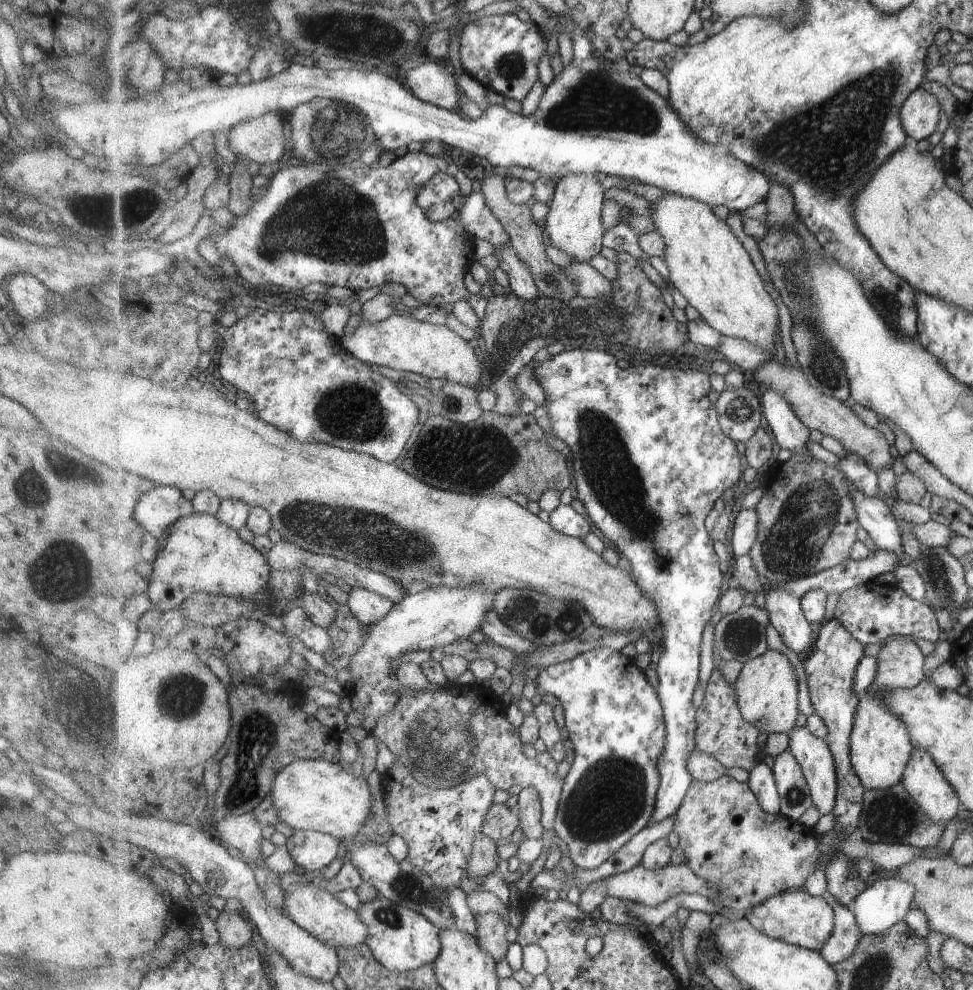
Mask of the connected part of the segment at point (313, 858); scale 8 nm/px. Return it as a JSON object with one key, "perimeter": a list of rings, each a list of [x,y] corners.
{"perimeter":[[[293,831],[294,834],[287,839],[286,845],[298,870],[321,870],[340,856],[342,842],[332,835],[320,831]]]}

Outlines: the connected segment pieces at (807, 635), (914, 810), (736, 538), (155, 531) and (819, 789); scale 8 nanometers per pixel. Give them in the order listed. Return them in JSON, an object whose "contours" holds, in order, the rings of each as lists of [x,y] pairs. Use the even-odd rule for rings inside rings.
{"contours":[[[[778,587],[765,595],[770,623],[782,637],[783,643],[796,655],[809,656],[813,653],[818,644],[818,632],[805,616],[801,599]]],[[[902,782],[889,789],[870,789],[865,792],[864,810],[860,819],[860,828],[865,841],[907,844],[919,849],[927,849],[941,843],[947,825],[948,823],[945,822],[935,823],[927,819]]],[[[756,506],[738,514],[732,532],[731,558],[750,555],[759,533],[759,516]]],[[[158,485],[147,494],[143,494],[135,511],[136,519],[149,533],[152,542],[156,541],[172,523],[195,513],[192,502],[183,496],[178,487]]],[[[805,725],[789,733],[789,751],[803,768],[815,807],[820,815],[833,812],[839,791],[833,752],[825,739],[812,734]]]]}

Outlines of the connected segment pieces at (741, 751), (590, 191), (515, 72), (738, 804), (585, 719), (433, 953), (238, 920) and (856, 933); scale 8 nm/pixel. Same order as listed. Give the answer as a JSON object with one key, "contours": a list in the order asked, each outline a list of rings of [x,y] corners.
{"contours":[[[[721,660],[719,667],[712,672],[706,687],[702,704],[698,708],[698,730],[696,748],[719,760],[723,767],[741,768],[750,772],[759,764],[759,728],[749,723],[738,706],[736,684],[724,675],[727,662]]],[[[573,173],[560,180],[547,214],[546,232],[556,248],[566,251],[578,263],[590,263],[603,252],[605,226],[601,210],[605,206],[605,186],[593,174]]],[[[516,14],[475,19],[463,28],[459,53],[465,71],[487,90],[521,102],[539,80],[539,64],[547,55],[544,31],[533,20],[523,22]]],[[[727,775],[712,782],[694,781],[693,784],[691,784],[691,789],[686,795],[682,808],[677,812],[676,824],[673,832],[675,832],[679,837],[679,846],[684,851],[684,854],[688,859],[687,864],[689,869],[693,870],[697,876],[706,879],[710,883],[711,887],[715,887],[722,892],[722,896],[719,899],[715,898],[709,900],[719,908],[727,907],[739,913],[743,913],[747,909],[761,905],[763,902],[766,902],[769,898],[775,897],[776,895],[785,893],[789,890],[804,888],[803,884],[805,884],[805,880],[807,880],[815,870],[818,870],[823,866],[818,860],[820,856],[818,847],[820,846],[820,838],[824,837],[826,834],[819,836],[819,834],[815,833],[813,827],[809,828],[807,826],[803,826],[801,822],[796,822],[791,818],[786,818],[785,816],[782,816],[781,813],[770,814],[769,812],[766,812],[766,810],[761,807],[757,796],[755,796],[754,792],[750,790],[748,782],[737,782],[735,778],[731,778],[731,776]]],[[[608,647],[594,649],[590,652],[581,654],[572,660],[549,666],[541,672],[537,672],[535,679],[538,680],[537,692],[542,694],[552,694],[564,709],[566,718],[565,727],[569,733],[569,739],[574,745],[576,756],[575,760],[566,776],[564,792],[559,806],[559,813],[556,817],[556,832],[561,840],[567,845],[572,862],[585,870],[599,869],[609,858],[612,858],[619,850],[622,850],[635,837],[640,834],[647,826],[651,826],[650,821],[654,816],[655,806],[657,805],[658,789],[661,786],[661,775],[658,772],[658,759],[662,756],[666,746],[666,715],[659,699],[658,691],[647,682],[643,671],[633,664],[632,658],[627,658],[623,652]]],[[[380,894],[360,907],[363,909],[360,918],[370,928],[370,936],[366,944],[370,947],[375,959],[387,969],[409,971],[420,968],[426,963],[434,964],[443,951],[440,938],[442,929],[418,911],[396,904]]],[[[237,912],[222,913],[216,921],[216,927],[223,946],[231,949],[239,949],[248,946],[255,938],[255,930],[249,922],[243,920],[243,916]]],[[[829,892],[824,895],[834,908],[835,929],[820,954],[831,965],[844,962],[851,957],[860,944],[862,934],[852,908],[837,901]]]]}

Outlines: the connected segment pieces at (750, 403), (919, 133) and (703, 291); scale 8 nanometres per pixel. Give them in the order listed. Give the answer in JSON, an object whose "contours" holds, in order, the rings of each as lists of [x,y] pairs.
{"contours":[[[[753,385],[723,390],[716,402],[720,424],[728,438],[747,443],[765,424],[759,389]]],[[[920,87],[911,93],[901,109],[903,127],[910,141],[921,142],[928,139],[937,130],[942,113],[939,100],[925,88]]],[[[666,193],[659,202],[649,204],[649,218],[666,243],[663,259],[670,270],[670,282],[701,314],[702,320],[721,335],[746,339],[774,351],[777,330],[779,336],[779,306],[767,292],[765,281],[741,240],[709,204]]]]}

